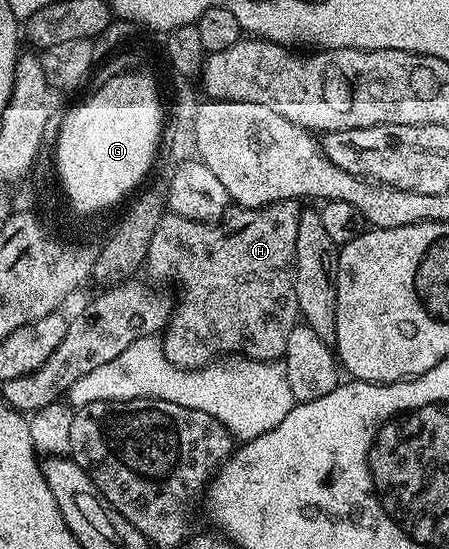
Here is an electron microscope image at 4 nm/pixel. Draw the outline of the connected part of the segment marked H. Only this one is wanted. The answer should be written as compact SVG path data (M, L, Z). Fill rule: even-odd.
M281 200L278 204L261 209L262 220L246 220L247 213L242 210L217 222L189 220L173 214L163 216L152 235L144 268L150 271L151 281L178 280L182 287L161 337L168 362L177 368L201 370L207 364L231 354L241 354L247 360L285 357L288 334L292 334L300 320L294 297L294 255L296 230L300 230L302 210L303 205L299 201Z

